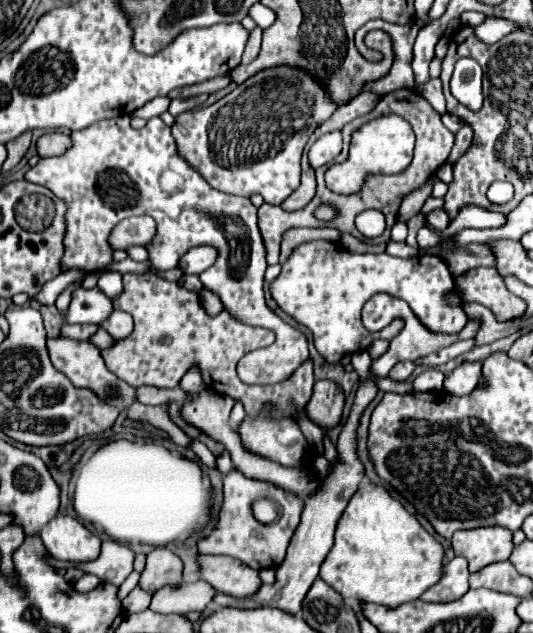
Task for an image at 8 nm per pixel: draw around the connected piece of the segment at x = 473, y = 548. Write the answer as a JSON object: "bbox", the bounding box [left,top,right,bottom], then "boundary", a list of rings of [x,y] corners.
{"bbox":[452,526,514,572],"boundary":[[[504,526],[460,530],[452,536],[452,546],[458,556],[464,556],[468,560],[470,572],[476,572],[486,564],[508,560],[514,548],[512,530]]]}

